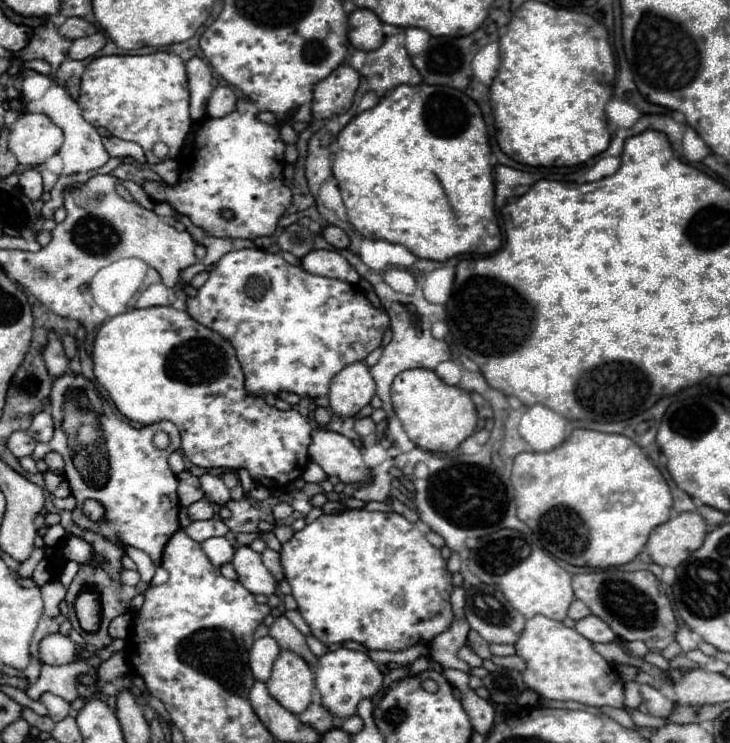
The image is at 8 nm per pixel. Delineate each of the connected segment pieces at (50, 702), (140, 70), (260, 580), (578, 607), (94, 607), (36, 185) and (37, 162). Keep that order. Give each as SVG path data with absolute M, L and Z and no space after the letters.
M43 694L43 696L41 696L41 702L47 706L49 718L51 718L53 722L63 720L63 718L67 716L67 712L69 712L69 704L67 704L63 698L55 696L55 694Z
M155 52L155 54L127 54L127 56L99 56L95 58L81 76L81 88L79 88L79 106L83 112L83 118L95 126L105 128L113 136L121 140L137 142L147 156L149 164L161 162L153 156L153 144L165 142L169 146L167 158L177 158L185 138L193 126L189 116L189 90L187 90L187 76L185 76L185 64L177 54L171 52Z
M241 546L235 550L231 564L235 566L237 578L239 582L251 590L253 594L273 594L277 588L275 578L271 576L271 572L263 566L261 562L261 554L253 552L249 546Z
M573 600L571 602L571 606L569 606L569 618L573 618L573 620L581 620L581 618L585 618L585 616L589 616L591 612L587 610L587 606L583 604L583 602L579 602L579 600Z
M83 590L75 600L75 610L83 630L95 632L99 628L99 600L95 594Z
M25 170L19 174L19 186L23 194L27 194L31 200L41 200L43 196L43 178L39 170Z
M21 114L11 128L7 144L21 166L37 168L59 152L63 132L43 114Z

